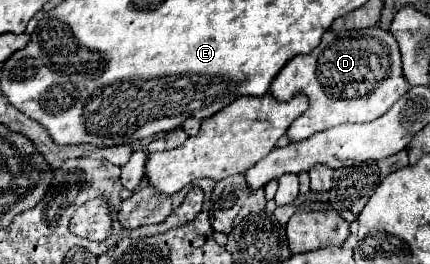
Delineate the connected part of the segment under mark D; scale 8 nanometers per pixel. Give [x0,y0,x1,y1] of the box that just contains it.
[269,26,409,142]

